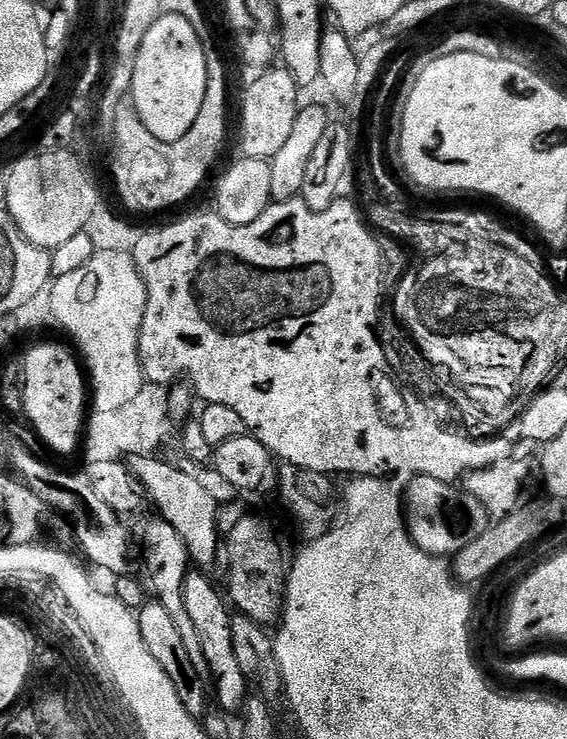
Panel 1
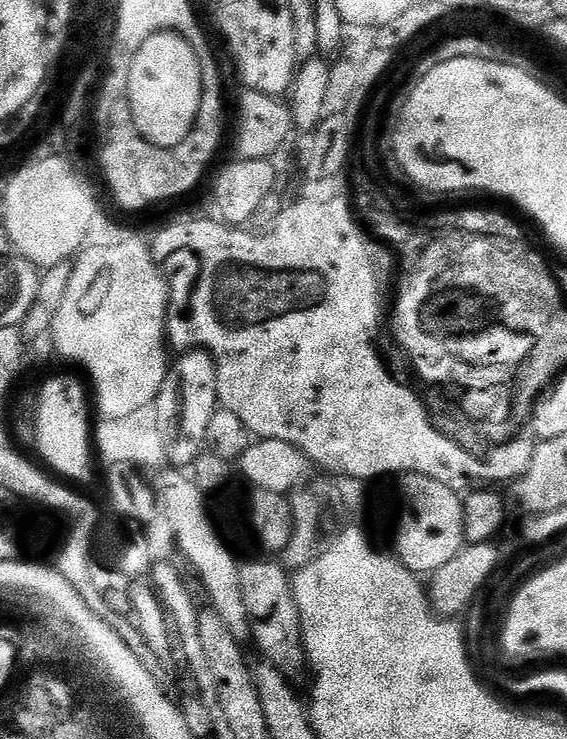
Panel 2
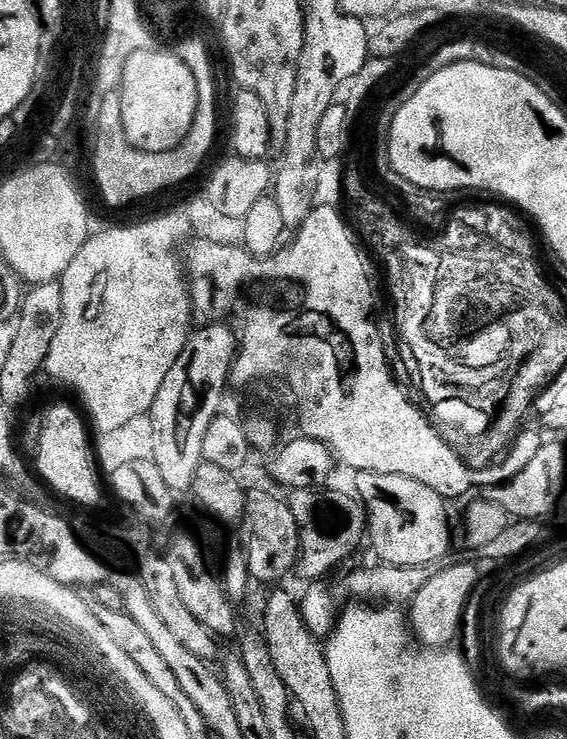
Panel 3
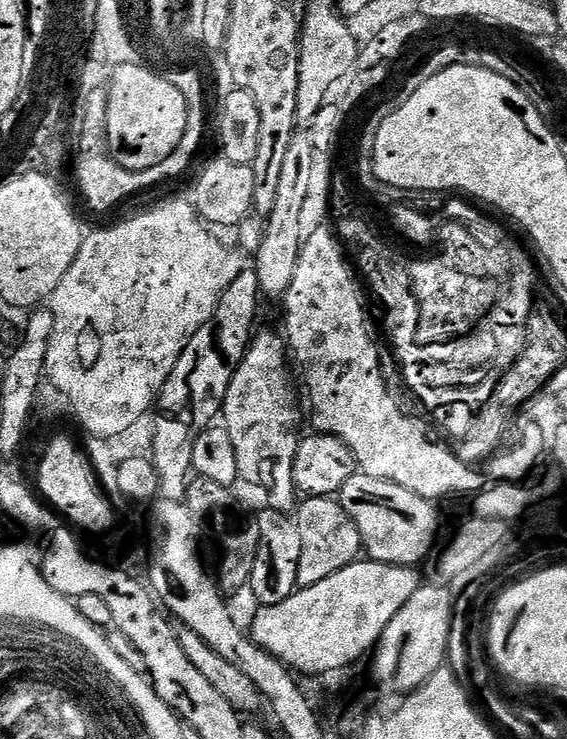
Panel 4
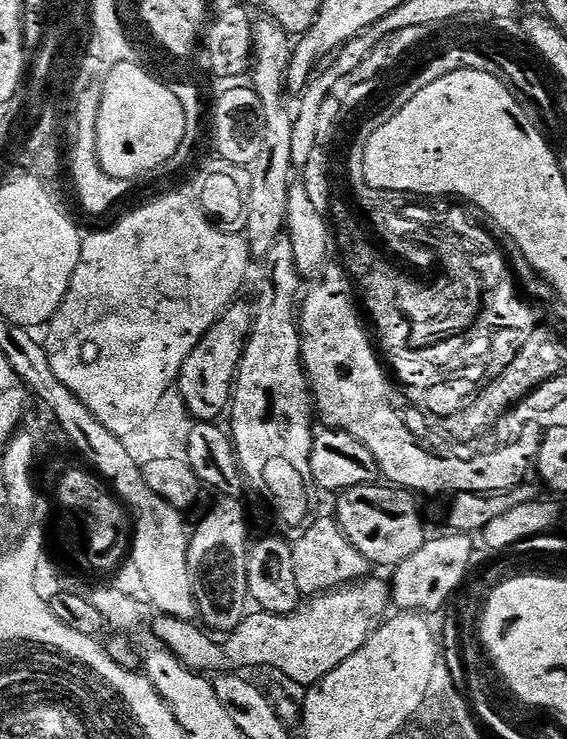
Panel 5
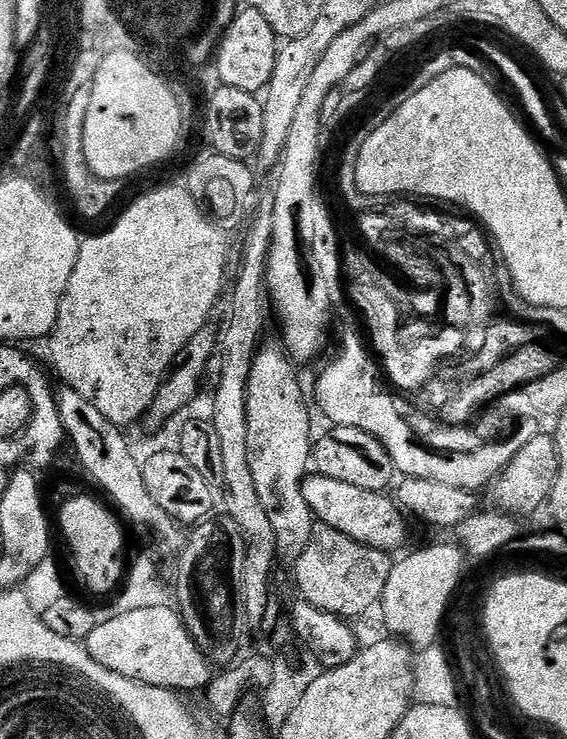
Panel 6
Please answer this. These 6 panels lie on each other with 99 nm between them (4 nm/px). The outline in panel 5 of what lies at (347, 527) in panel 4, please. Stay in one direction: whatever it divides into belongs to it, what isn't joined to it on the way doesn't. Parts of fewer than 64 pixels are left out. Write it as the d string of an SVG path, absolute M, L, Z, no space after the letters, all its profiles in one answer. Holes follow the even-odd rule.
M313 519L297 535L301 536L292 544L300 589L308 591L309 588L309 593L323 594L331 592L334 588L343 588L346 584L354 584L357 580L365 579L369 575L369 560L348 541L348 535L340 529L335 519L315 520Z

